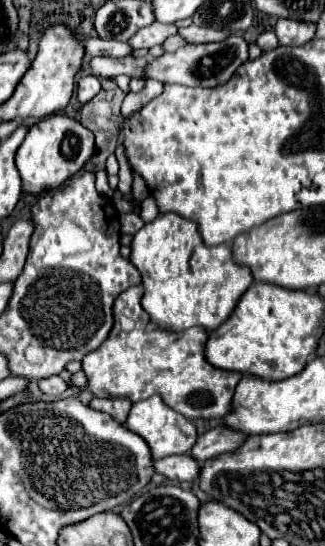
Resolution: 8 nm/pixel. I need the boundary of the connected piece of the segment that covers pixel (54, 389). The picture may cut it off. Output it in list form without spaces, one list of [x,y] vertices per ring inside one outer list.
[[[49,376],[49,378],[39,380],[39,388],[43,394],[51,398],[61,398],[61,394],[67,390],[67,382],[61,376]]]

